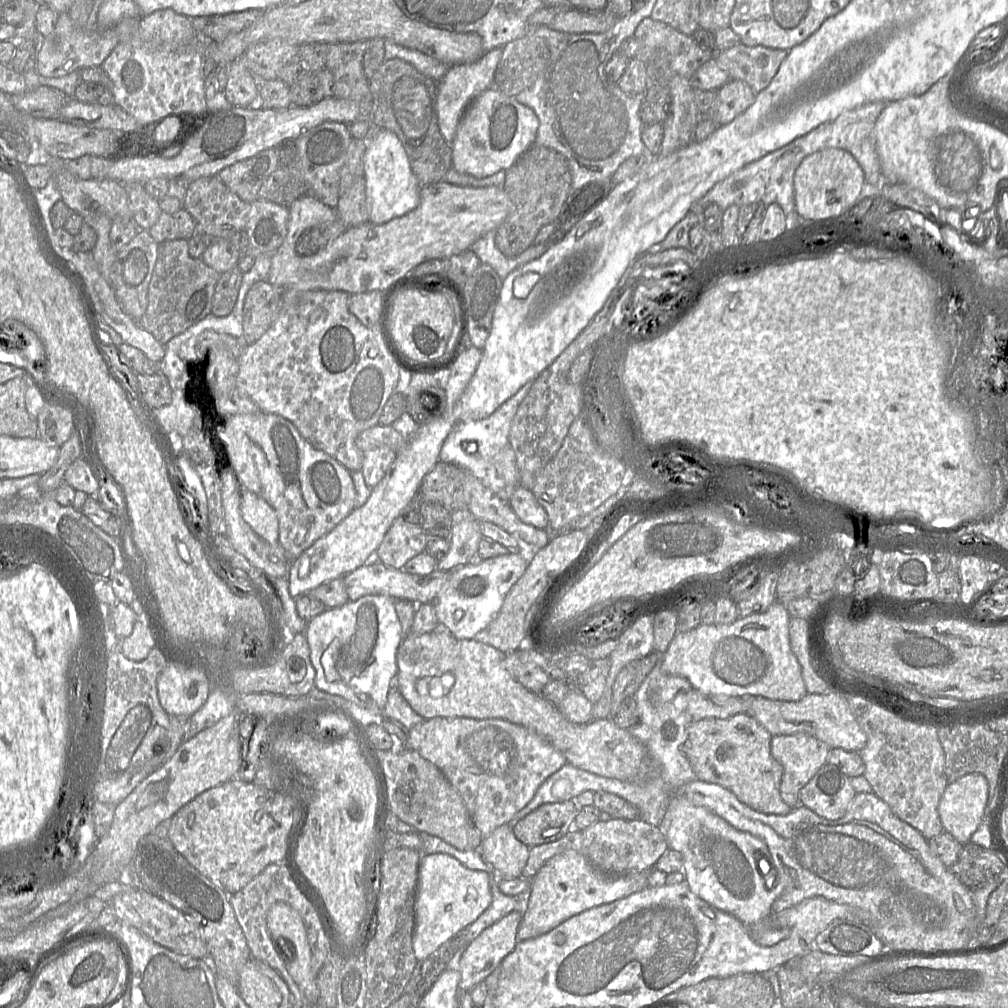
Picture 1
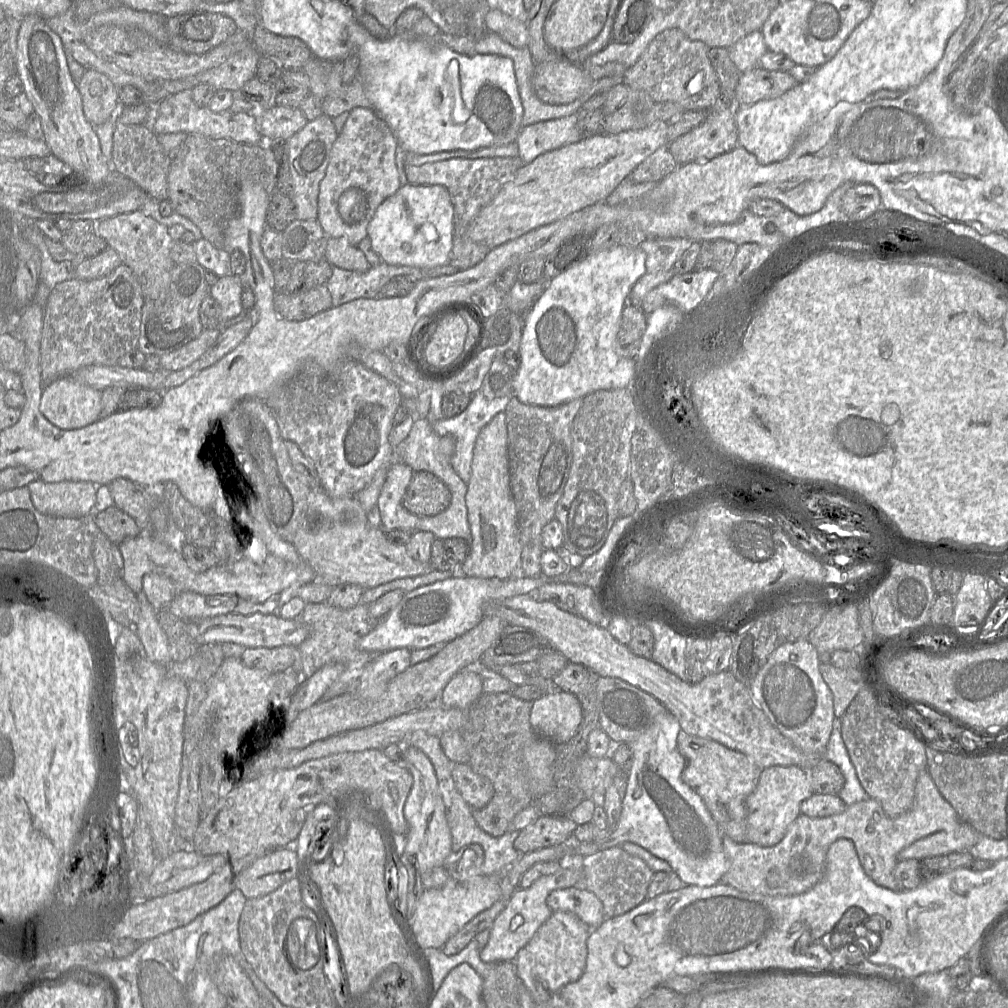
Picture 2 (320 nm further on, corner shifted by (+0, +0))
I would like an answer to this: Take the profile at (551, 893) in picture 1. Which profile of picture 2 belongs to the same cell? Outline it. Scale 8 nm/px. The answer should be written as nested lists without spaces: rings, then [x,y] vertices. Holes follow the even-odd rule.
[[[552,912],[531,940],[518,951],[515,959],[517,974],[537,1003],[546,1003],[564,986],[583,975],[587,960],[587,939],[591,928],[575,914]]]

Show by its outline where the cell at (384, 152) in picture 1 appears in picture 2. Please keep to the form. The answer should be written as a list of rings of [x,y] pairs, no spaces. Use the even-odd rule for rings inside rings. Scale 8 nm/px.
[[[408,183],[380,204],[368,225],[367,233],[382,262],[434,268],[450,263],[454,243],[453,215],[451,197],[444,186]]]

